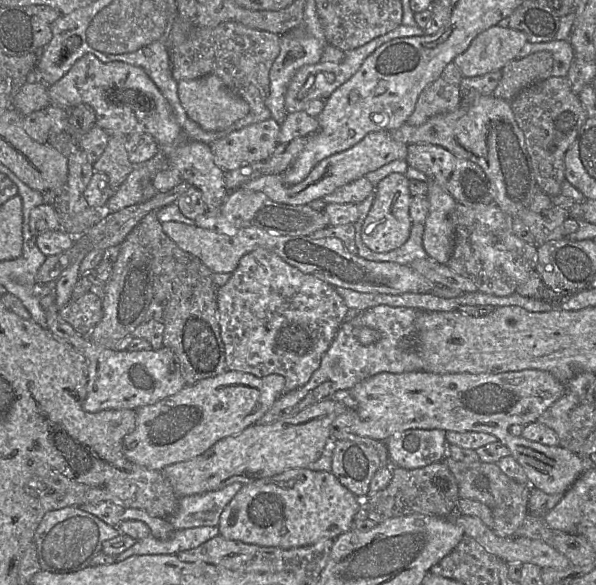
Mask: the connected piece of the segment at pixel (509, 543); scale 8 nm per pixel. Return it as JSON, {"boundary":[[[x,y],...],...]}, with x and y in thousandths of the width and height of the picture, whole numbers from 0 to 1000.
{"boundary":[[[762,877],[750,885],[772,897],[779,915],[799,923],[820,945],[851,964],[894,962],[906,971],[930,973],[946,973],[958,966],[950,950],[911,925],[883,918],[834,916],[807,887],[795,882]]]}

